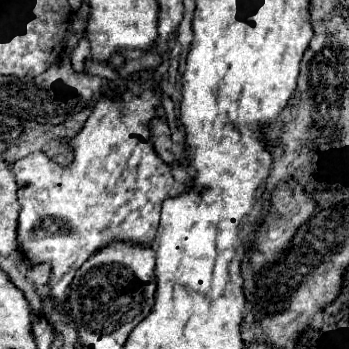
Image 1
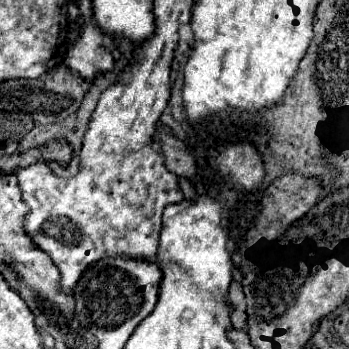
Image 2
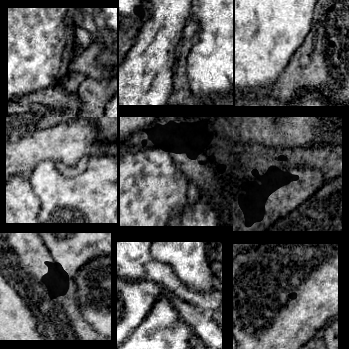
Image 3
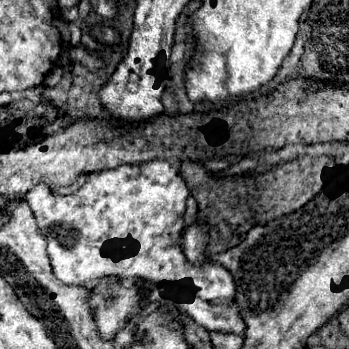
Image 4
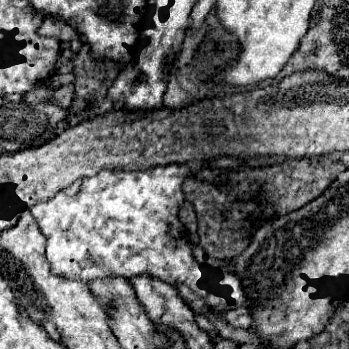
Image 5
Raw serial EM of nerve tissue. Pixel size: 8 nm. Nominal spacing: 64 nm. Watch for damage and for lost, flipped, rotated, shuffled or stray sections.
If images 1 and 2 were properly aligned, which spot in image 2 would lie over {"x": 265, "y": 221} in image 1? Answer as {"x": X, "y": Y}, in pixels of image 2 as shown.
{"x": 265, "y": 221}

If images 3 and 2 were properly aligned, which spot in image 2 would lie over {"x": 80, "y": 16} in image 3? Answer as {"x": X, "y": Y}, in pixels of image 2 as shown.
{"x": 72, "y": 8}

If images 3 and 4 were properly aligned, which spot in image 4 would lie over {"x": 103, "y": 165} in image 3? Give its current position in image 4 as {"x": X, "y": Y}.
{"x": 101, "y": 176}

